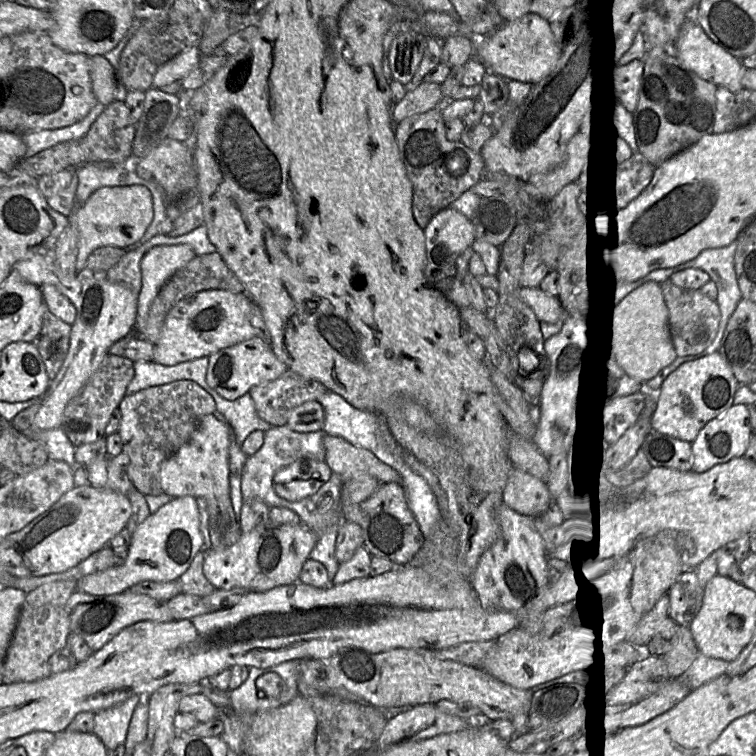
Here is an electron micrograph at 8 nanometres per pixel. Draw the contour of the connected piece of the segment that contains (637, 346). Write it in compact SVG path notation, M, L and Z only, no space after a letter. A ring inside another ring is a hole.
M655 281L643 283L614 306L610 314L610 333L625 372L641 383L655 377L678 356L668 325L668 308L661 286Z

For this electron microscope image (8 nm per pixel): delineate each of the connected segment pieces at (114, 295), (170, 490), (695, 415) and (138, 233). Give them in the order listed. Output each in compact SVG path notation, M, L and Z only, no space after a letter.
M39 253L17 261L13 269L28 283L39 287L54 285L76 308L67 356L56 377L50 381L47 392L41 397L41 406L32 422L32 426L39 430L61 428L67 405L98 369L110 347L128 334L135 333L138 294L127 286L108 279L78 279L76 274L63 274L57 260L48 264L45 256Z
M213 414L206 415L191 439L164 461L160 469L160 484L164 494L171 498L192 496L205 499L209 512L212 550L232 546L242 534L230 497L229 448L232 441L231 427Z
M718 351L686 361L664 380L655 393L657 406L652 416L652 429L692 443L710 420L733 405L739 386L730 365Z
M143 185L113 186L97 189L77 209L79 250L76 270L86 267L87 258L98 247L126 247L139 240L154 218L153 197Z

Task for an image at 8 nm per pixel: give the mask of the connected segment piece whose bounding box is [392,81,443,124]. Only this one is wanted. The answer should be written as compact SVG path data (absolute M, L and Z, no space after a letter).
M423 81L413 90L409 90L404 98L394 106L393 121L398 124L409 116L425 113L441 107L442 104L441 85Z

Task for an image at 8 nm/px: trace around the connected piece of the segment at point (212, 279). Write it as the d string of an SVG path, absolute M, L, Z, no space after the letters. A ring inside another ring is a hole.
M215 251L210 254L195 255L184 267L177 270L164 284L151 304L147 324L138 335L141 339L157 344L164 321L172 307L190 294L204 290L227 290L244 293L244 286L226 265L221 255Z

